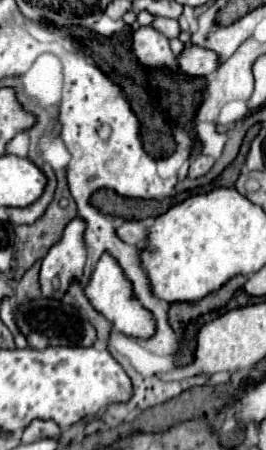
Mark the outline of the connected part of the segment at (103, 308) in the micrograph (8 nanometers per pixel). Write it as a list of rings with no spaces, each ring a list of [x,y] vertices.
[[[103,255],[93,271],[93,277],[83,283],[83,289],[85,289],[85,295],[89,297],[91,305],[103,313],[113,329],[125,333],[125,335],[133,335],[133,337],[151,337],[153,331],[155,331],[155,323],[151,319],[151,313],[145,311],[143,307],[139,307],[139,303],[131,297],[131,283],[125,279],[121,267],[117,265],[117,261],[111,257],[111,255]]]

